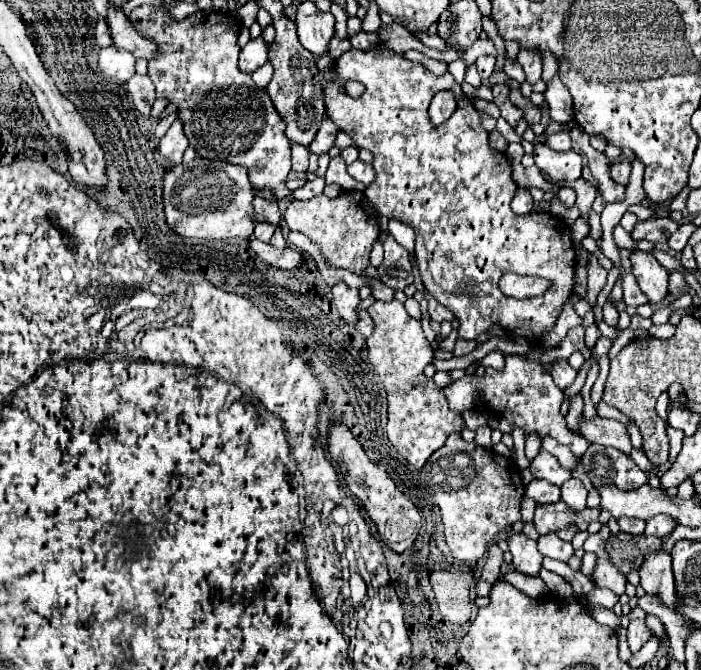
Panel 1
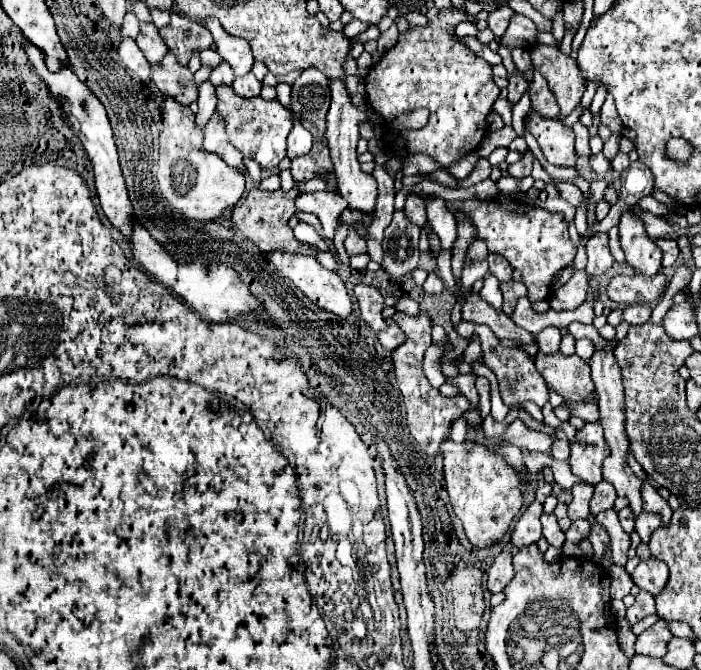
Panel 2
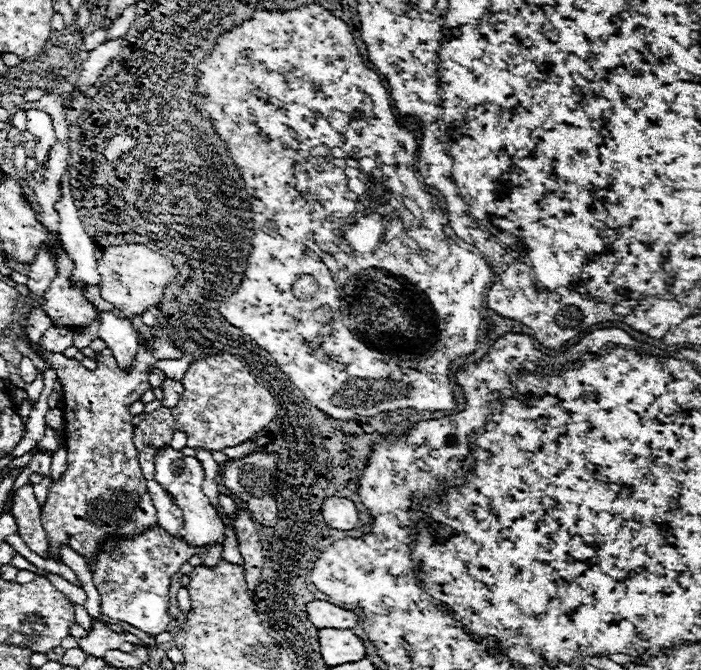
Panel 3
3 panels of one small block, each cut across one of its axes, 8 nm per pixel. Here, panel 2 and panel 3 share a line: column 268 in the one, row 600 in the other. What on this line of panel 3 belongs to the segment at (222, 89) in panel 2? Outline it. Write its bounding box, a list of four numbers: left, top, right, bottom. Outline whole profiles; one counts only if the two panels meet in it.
[92,526,198,636]

